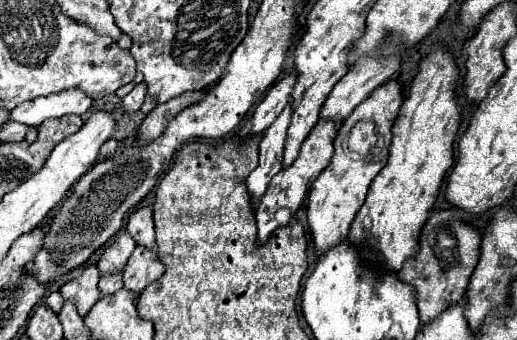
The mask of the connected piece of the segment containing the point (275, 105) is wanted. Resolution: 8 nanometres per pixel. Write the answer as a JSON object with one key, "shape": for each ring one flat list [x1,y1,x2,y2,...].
{"shape":[[296,72,288,74,286,78,282,78,280,82,276,82,268,94,264,96,264,100,258,104,258,108,254,110,254,120,252,120,252,130,250,134,260,134,264,132,276,118,278,114,284,110,284,106,290,102,290,94,294,90,294,82,298,82]]}

